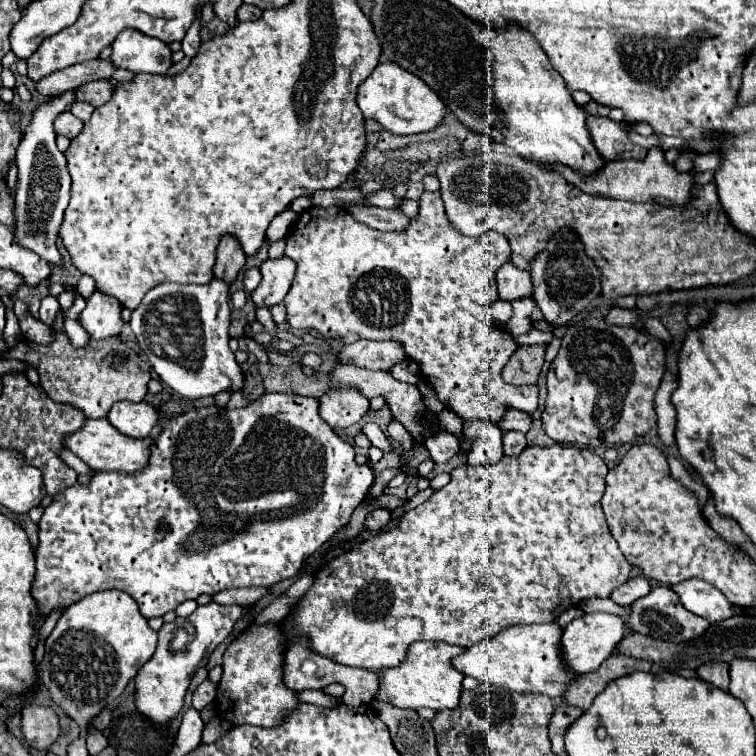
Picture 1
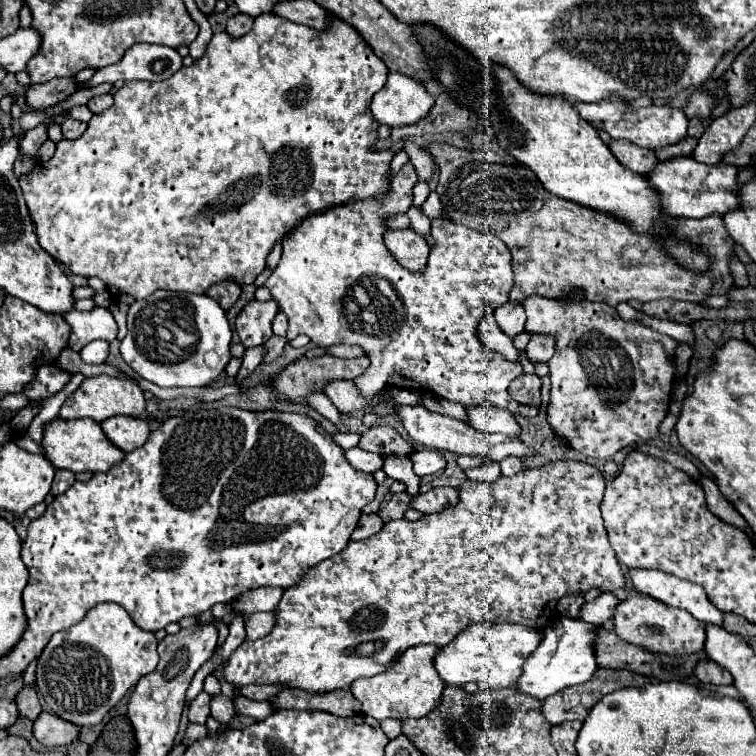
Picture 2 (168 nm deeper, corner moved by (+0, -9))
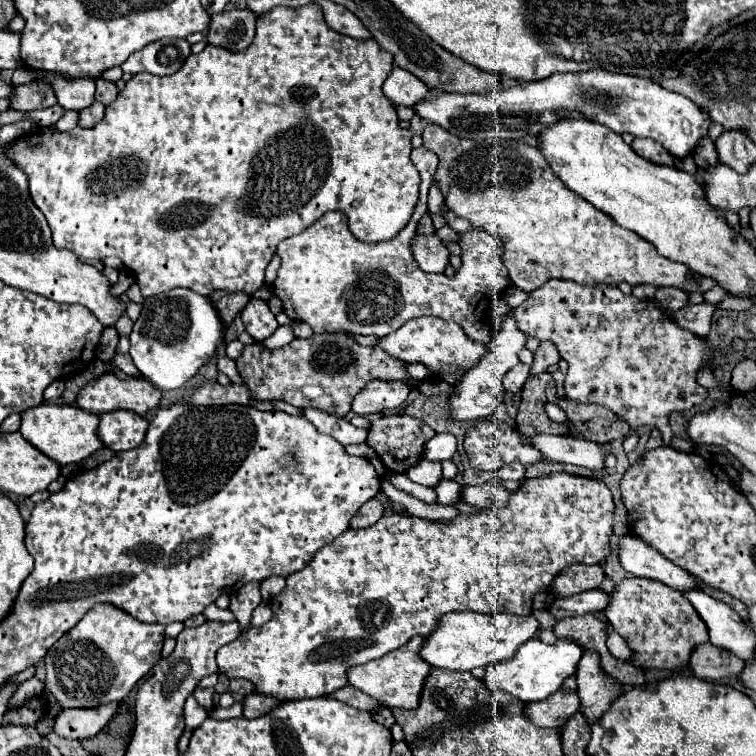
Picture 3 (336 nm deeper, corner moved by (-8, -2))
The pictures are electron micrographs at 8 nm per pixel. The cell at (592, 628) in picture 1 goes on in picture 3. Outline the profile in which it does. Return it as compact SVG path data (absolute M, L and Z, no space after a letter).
M532 638L518 648L518 652L512 660L500 662L500 664L490 664L486 670L486 684L490 690L508 692L524 702L538 702L538 700L544 700L546 696L550 696L552 692L560 690L564 680L568 680L568 676L576 674L582 654L584 654L584 648L570 638L558 638L552 646L542 646L538 638Z

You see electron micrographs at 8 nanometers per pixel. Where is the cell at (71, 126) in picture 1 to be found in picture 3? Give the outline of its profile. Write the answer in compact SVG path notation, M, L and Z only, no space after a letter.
M94 102L92 106L88 106L88 108L84 108L82 112L80 112L80 120L78 120L78 126L80 128L92 128L92 126L96 126L100 120L102 120L102 116L104 116L104 104L100 104L100 102Z

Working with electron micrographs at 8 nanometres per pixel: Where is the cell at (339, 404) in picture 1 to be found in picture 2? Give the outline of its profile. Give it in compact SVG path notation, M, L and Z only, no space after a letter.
M408 161L400 172L398 177L392 179L392 189L386 197L380 197L380 199L369 198L363 201L356 201L356 203L346 203L346 205L338 205L334 209L328 209L326 213L320 213L320 215L310 215L306 217L298 227L296 231L292 231L290 235L284 237L282 241L282 257L280 257L280 263L278 267L274 269L274 273L270 275L270 279L266 281L266 287L270 289L272 297L276 299L280 311L288 317L288 333L286 333L286 339L292 341L296 335L308 335L312 343L316 345L338 345L338 343L348 343L348 345L360 345L368 357L370 357L370 366L366 371L354 379L354 383L357 387L360 387L360 391L364 393L364 397L372 397L372 393L378 393L380 389L392 385L392 387L400 387L400 389L414 389L414 391L424 391L424 393L434 393L438 397L444 397L448 401L454 401L454 403L460 403L460 405L476 405L476 403L494 403L502 409L508 409L512 413L520 413L522 417L526 419L532 419L538 415L538 409L536 407L524 407L520 403L516 403L510 395L508 395L508 385L518 377L522 375L522 365L520 363L510 363L504 355L500 353L492 353L488 351L488 347L484 347L484 343L480 343L480 339L476 339L476 323L480 323L480 319L486 315L486 313L492 313L498 305L506 303L508 301L508 291L512 289L512 265L510 265L510 251L508 247L496 237L496 235L488 235L488 233L482 233L482 231L476 231L476 229L468 229L464 225L458 225L458 223L452 223L448 219L434 219L432 221L432 237L436 239L436 245L432 247L430 251L430 257L428 257L428 265L424 271L420 273L414 273L414 271L408 271L404 269L394 257L392 253L386 249L384 245L384 233L386 233L385 220L394 215L400 215L400 213L406 213L410 207L412 207L412 189L414 185L418 183L418 175L416 169L412 163Z

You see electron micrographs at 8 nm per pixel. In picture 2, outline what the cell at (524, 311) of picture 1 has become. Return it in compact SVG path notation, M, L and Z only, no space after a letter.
M440 141L426 143L426 149L440 171L436 191L446 217L468 229L492 233L510 249L514 269L510 301L520 303L532 293L566 297L580 289L584 299L596 303L602 301L612 307L630 299L638 299L640 303L664 299L640 295L686 295L668 299L700 303L708 295L724 295L734 283L728 267L728 257L734 255L734 241L720 215L702 219L666 219L668 229L676 233L678 239L690 239L692 243L702 245L702 251L710 255L710 271L696 275L672 261L656 237L632 233L626 223L614 217L548 193L534 171L506 151L458 149Z

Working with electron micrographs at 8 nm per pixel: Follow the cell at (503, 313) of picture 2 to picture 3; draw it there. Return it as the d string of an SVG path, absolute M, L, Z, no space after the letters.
M506 316L504 324L502 324L502 332L494 336L494 340L490 342L488 354L474 366L470 368L464 378L460 380L460 384L456 384L454 394L450 396L450 408L456 420L470 420L470 422L478 422L484 418L490 418L492 412L504 402L504 388L502 388L502 378L506 374L506 370L510 366L518 364L518 352L520 348L526 346L526 336L520 332L520 328L516 328L516 320L514 316Z

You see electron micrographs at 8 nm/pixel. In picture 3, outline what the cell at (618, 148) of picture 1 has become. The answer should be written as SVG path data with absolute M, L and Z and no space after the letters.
M634 138L632 142L632 148L636 154L640 154L642 158L650 160L650 162L656 162L656 164L666 164L666 166L672 166L674 164L674 156L662 148L662 144L654 142L654 140L648 140L648 138Z

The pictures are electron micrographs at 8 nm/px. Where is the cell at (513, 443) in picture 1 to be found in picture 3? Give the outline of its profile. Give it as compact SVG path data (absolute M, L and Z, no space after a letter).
M512 462L512 464L504 466L504 468L500 468L498 476L504 478L504 480L518 480L520 482L520 480L524 480L524 472L526 472L526 466L524 464Z

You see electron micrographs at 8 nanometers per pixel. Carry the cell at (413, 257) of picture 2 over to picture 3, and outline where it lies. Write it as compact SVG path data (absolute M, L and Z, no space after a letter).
M416 234L412 240L412 254L418 262L418 268L424 272L444 272L448 264L448 250L436 234Z

